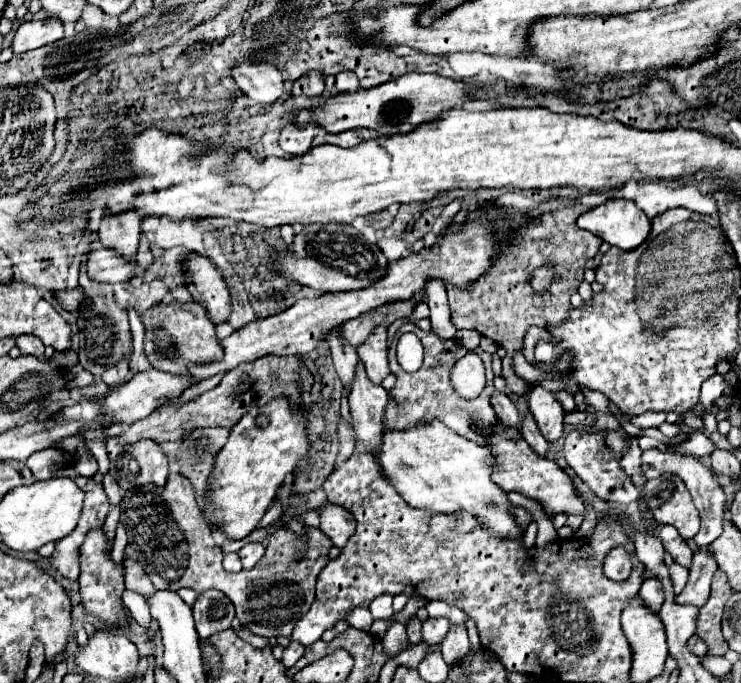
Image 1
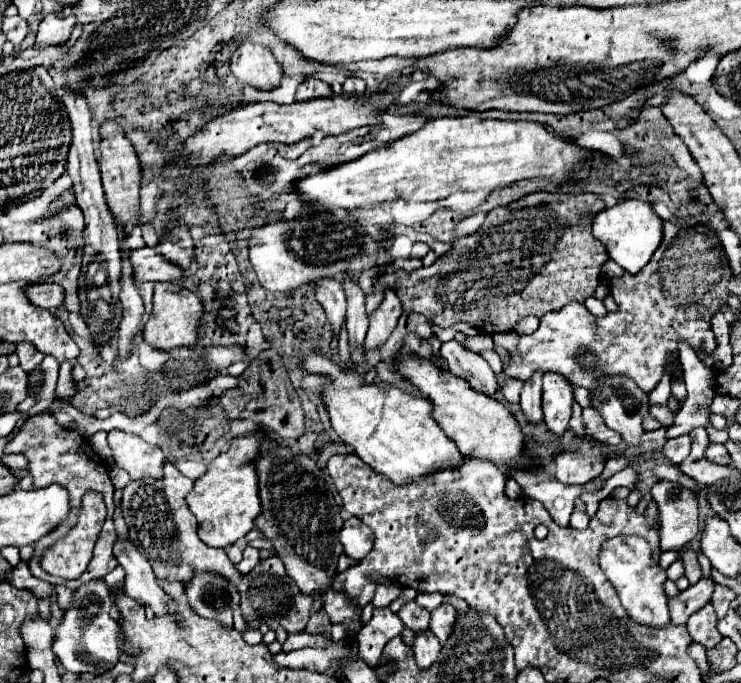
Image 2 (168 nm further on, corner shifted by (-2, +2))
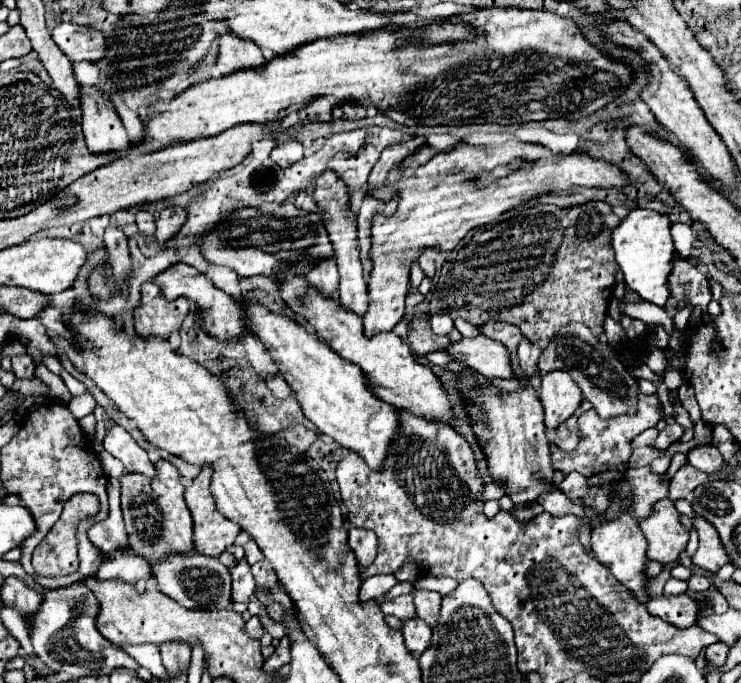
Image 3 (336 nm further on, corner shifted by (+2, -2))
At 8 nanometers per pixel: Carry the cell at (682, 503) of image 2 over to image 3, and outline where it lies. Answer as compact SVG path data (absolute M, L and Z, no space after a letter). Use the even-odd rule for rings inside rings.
M660 499L640 529L648 539L648 559L674 563L686 549L688 529L680 523L680 513L670 499Z

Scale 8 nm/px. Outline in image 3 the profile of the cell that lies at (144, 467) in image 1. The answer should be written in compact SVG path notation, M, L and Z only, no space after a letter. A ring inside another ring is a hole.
M114 425L104 439L104 449L120 459L128 473L140 473L150 479L156 477L156 469L148 459L148 453L118 425Z

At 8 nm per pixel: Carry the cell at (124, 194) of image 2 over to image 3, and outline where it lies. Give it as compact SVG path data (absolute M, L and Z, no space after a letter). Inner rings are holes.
M94 87L80 89L82 131L86 147L94 155L122 157L130 151L130 139L116 111L104 105L102 91Z

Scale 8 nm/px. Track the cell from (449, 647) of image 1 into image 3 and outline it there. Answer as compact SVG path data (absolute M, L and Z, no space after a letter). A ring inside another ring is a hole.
M414 589L414 605L416 605L416 613L422 621L426 621L428 627L436 627L438 619L440 619L440 593L434 591L426 591L426 589Z

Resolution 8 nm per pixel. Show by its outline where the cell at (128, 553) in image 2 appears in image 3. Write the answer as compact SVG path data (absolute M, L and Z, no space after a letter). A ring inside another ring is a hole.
M108 479L108 499L110 499L108 519L94 523L88 529L88 537L102 553L126 551L130 549L130 545L128 545L128 533L124 529L122 511L120 511L120 481L118 479Z

